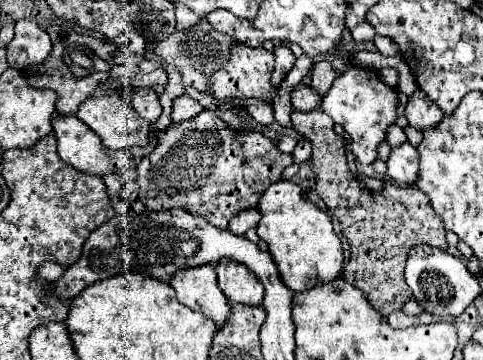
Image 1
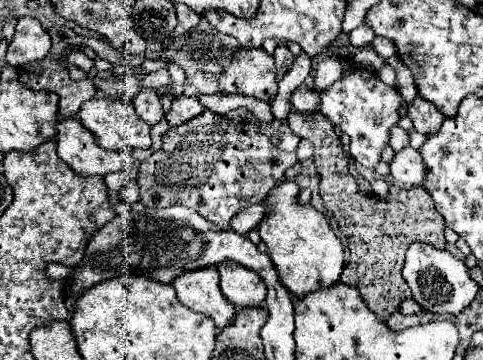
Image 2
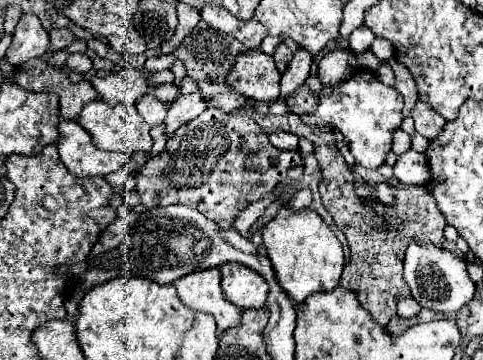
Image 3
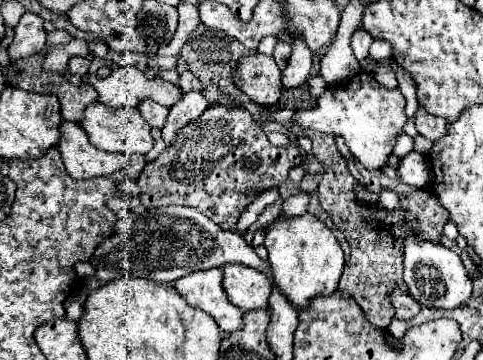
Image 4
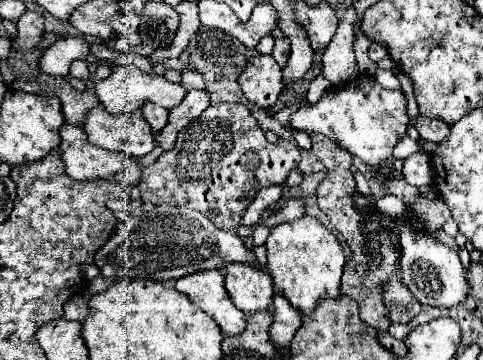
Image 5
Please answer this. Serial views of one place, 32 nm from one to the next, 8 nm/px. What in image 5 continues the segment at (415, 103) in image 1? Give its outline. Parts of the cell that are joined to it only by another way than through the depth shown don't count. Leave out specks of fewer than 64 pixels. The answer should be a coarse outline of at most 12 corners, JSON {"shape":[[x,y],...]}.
{"shape":[[416,118],[422,140],[440,144],[450,136],[442,120]]}

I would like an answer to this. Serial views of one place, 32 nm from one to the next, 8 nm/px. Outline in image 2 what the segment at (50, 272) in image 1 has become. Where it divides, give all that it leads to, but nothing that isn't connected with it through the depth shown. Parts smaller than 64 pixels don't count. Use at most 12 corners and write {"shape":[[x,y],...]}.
{"shape":[[50,263],[46,275],[62,280],[72,273],[74,267]]}

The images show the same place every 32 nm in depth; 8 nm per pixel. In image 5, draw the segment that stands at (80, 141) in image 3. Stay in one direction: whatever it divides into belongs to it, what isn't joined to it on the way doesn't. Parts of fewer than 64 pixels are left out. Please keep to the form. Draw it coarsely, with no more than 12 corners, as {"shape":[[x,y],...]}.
{"shape":[[60,128],[60,154],[72,180],[110,178],[128,156],[92,146],[82,128]]}

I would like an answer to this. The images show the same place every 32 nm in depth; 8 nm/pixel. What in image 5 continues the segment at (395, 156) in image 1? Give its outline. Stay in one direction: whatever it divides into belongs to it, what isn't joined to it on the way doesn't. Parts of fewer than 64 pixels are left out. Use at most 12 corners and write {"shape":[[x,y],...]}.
{"shape":[[424,154],[404,160],[402,176],[412,186],[430,184],[434,168]]}

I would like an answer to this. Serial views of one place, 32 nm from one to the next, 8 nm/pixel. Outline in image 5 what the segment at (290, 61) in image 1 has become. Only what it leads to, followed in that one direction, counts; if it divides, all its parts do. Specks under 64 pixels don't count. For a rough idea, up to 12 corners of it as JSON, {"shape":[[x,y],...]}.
{"shape":[[278,38],[272,50],[278,66],[286,66],[290,56],[290,40]]}

